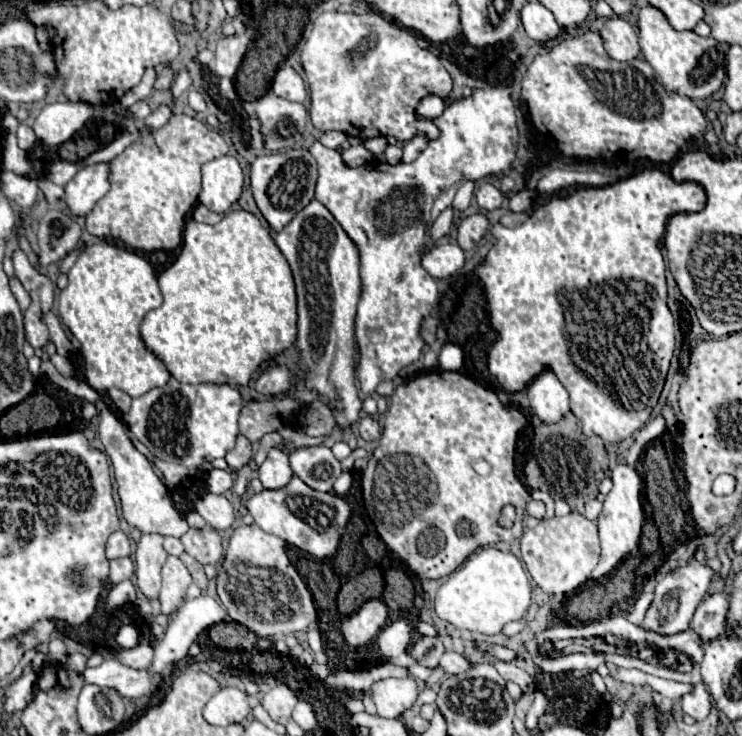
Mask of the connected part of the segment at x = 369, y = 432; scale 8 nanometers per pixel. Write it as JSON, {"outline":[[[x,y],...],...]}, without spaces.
{"outline":[[[364,416],[358,422],[358,432],[364,442],[376,442],[380,440],[380,424],[372,416]]]}

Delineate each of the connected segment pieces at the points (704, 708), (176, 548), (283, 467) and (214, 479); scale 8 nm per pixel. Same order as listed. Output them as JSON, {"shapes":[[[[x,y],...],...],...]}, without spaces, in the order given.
{"shapes":[[[[704,682],[696,684],[692,692],[682,696],[682,710],[684,714],[692,716],[694,720],[704,720],[712,710],[712,698],[708,694],[708,688]]],[[[168,536],[164,540],[164,550],[172,556],[180,556],[184,552],[184,544],[180,542],[180,538],[174,538],[174,536]]],[[[272,448],[268,452],[268,458],[264,460],[264,464],[258,470],[258,478],[266,490],[280,490],[280,488],[288,486],[288,482],[292,480],[288,454],[278,448]]],[[[214,468],[214,470],[210,470],[210,472],[208,472],[206,484],[208,484],[210,492],[214,492],[214,494],[224,494],[226,490],[230,490],[230,488],[232,488],[234,478],[232,478],[226,470],[216,470],[216,468]]]]}

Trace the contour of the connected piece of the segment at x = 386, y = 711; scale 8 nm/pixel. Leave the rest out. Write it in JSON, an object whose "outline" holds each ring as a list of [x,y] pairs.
{"outline":[[[412,676],[386,678],[386,680],[376,682],[370,688],[370,692],[374,696],[378,716],[400,718],[406,710],[410,710],[416,704],[420,696],[420,686]]]}

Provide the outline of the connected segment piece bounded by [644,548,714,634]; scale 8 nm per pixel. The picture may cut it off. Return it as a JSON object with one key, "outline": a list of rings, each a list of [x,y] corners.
{"outline":[[[698,548],[686,566],[668,572],[668,574],[656,584],[654,600],[652,600],[652,604],[650,604],[650,608],[648,608],[648,612],[646,612],[644,626],[646,626],[648,630],[658,630],[660,634],[676,634],[676,632],[688,630],[696,606],[698,606],[698,604],[704,600],[704,596],[708,594],[708,586],[710,586],[712,574],[714,574],[714,572],[712,572],[712,568],[706,564],[704,550]]]}

